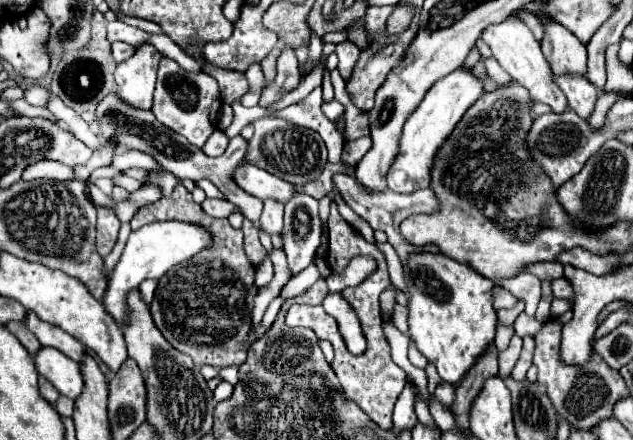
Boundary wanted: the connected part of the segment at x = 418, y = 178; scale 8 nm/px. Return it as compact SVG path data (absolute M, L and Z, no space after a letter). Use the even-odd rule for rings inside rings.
M457 69L435 83L419 103L419 109L407 119L401 139L399 139L399 153L393 159L393 165L387 173L387 185L395 193L409 195L417 189L425 189L431 183L431 167L435 163L437 151L453 133L455 125L461 121L465 111L483 95L483 81L479 81L473 73L465 69Z

